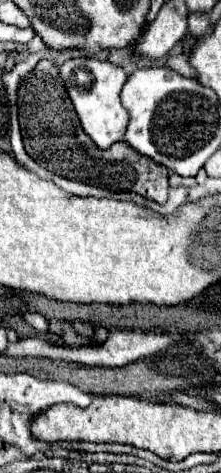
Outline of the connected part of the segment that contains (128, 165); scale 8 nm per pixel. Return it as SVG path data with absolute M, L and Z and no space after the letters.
M42 59L24 79L20 89L20 129L24 135L26 153L36 163L44 165L44 169L60 177L112 191L138 193L156 203L166 201L170 171L164 169L164 165L140 155L124 141L112 145L106 151L100 151L94 143L88 141L68 97L64 79L60 77L58 65L50 59Z

